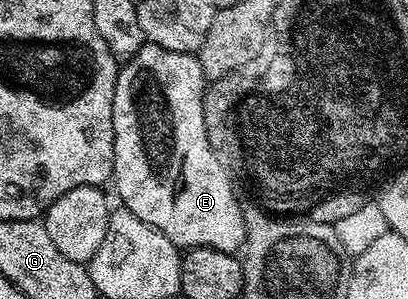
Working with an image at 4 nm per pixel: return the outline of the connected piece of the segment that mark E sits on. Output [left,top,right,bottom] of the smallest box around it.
[111,43,245,254]

